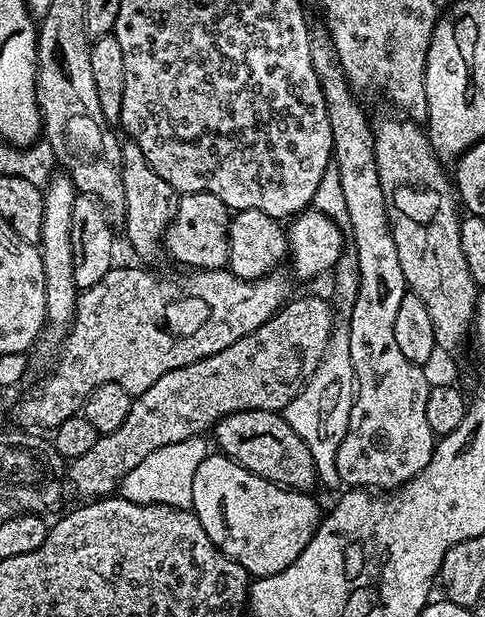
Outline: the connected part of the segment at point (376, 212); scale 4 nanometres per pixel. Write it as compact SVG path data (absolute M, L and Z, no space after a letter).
M326 32L312 36L309 55L313 55L313 71L317 71L329 111L333 163L341 175L347 225L355 239L353 252L359 268L359 290L347 324L349 359L353 359L355 372L355 402L347 434L341 447L337 447L337 473L347 487L394 491L416 477L435 450L437 438L429 427L429 419L425 419L432 382L423 374L424 366L405 359L393 331L401 299L405 299L409 290L397 256L397 243L393 243L387 200L377 169L373 121L359 106L360 98L345 79L337 51Z

